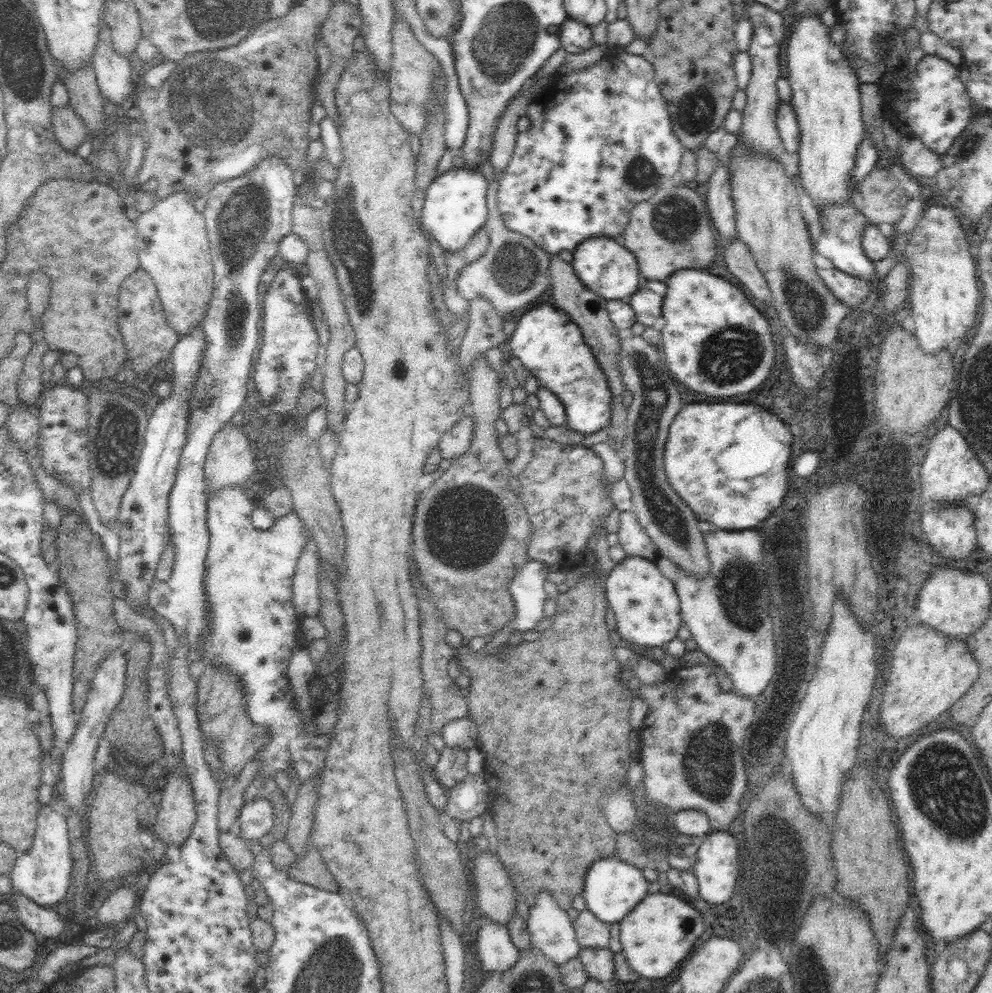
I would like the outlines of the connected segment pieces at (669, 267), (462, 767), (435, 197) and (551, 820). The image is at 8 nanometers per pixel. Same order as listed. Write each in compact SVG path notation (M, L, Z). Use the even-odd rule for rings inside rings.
M680 181L660 186L648 199L641 200L630 211L628 224L622 234L625 247L634 253L640 272L648 280L667 282L672 272L702 269L720 258L720 245L704 196L696 193L695 184Z
M445 747L442 750L440 760L434 767L434 773L444 790L452 789L469 774L466 768L467 751L462 747Z
M454 167L442 173L440 177L436 177L436 180L427 188L425 192L421 224L436 242L438 246L443 250L449 250L449 252L456 252L462 250L468 244L476 242L476 232L483 228L486 222L487 208L486 208L486 192L488 192L488 181L486 178L476 171L476 167Z
M596 561L594 568L589 570L590 574L585 573L584 578L576 586L569 588L567 592L559 593L555 597L557 600L556 614L551 616L544 615L544 618L538 622L538 626L534 626L532 630L514 630L512 628L514 620L510 620L510 624L506 624L504 628L500 628L498 632L494 632L490 636L476 636L476 638L472 638L472 640L492 640L492 636L504 636L504 640L509 640L509 642L513 643L508 661L499 661L498 654L487 656L484 652L471 651L466 644L455 649L455 657L468 671L471 678L467 703L469 704L469 716L478 727L478 746L486 753L485 770L490 771L490 775L494 775L496 779L500 779L504 783L504 786L500 786L502 789L492 790L492 798L497 800L499 804L503 804L503 808L495 808L496 820L494 820L494 823L496 823L495 831L497 832L498 840L496 854L511 878L516 892L520 895L520 898L525 900L525 906L521 912L526 922L529 917L529 910L536 898L540 896L540 892L548 892L552 898L557 900L560 908L563 908L565 911L572 908L572 902L574 902L576 895L583 896L584 894L585 876L590 865L595 860L617 855L618 853L616 852L618 850L616 848L618 846L618 833L608 825L601 804L603 803L603 796L607 795L604 792L608 792L608 788L612 788L613 791L616 788L620 788L622 782L626 782L626 772L628 772L629 764L633 758L628 746L628 736L633 730L631 727L631 704L633 703L634 693L628 689L626 681L621 680L623 669L616 658L615 648L610 641L611 632L608 630L606 622L606 609L609 606L609 602L606 598L605 582L601 579L601 568L598 565L598 561ZM586 674L590 678L594 678L596 683L596 695L594 697L591 694L590 686L584 686L586 684L584 682Z

